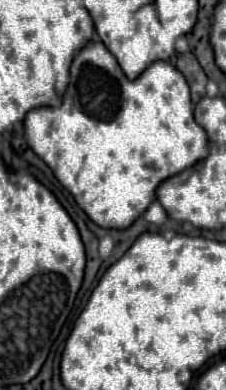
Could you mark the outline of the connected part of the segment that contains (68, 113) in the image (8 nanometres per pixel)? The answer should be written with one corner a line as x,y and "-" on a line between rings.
99,40
77,52
71,82
59,108
35,108
25,118
25,138
31,150
53,170
73,194
79,208
101,228
129,228
155,200
157,186
209,154
205,130
193,118
189,86
171,62
151,64
137,80
129,80
117,60

